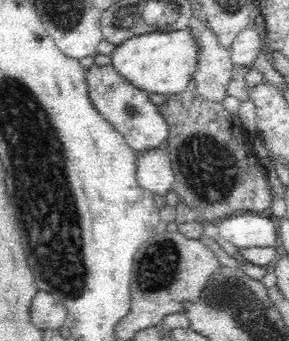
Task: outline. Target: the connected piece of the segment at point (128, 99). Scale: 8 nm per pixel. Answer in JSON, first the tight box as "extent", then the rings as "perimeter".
{"extent":[86,63,169,152],"perimeter":[[[94,63],[86,72],[86,82],[89,97],[95,109],[105,120],[109,120],[109,124],[115,126],[117,132],[125,138],[125,143],[136,152],[155,149],[167,139],[169,126],[161,115],[159,106],[149,100],[149,93],[125,80],[113,64],[97,65]]]}

